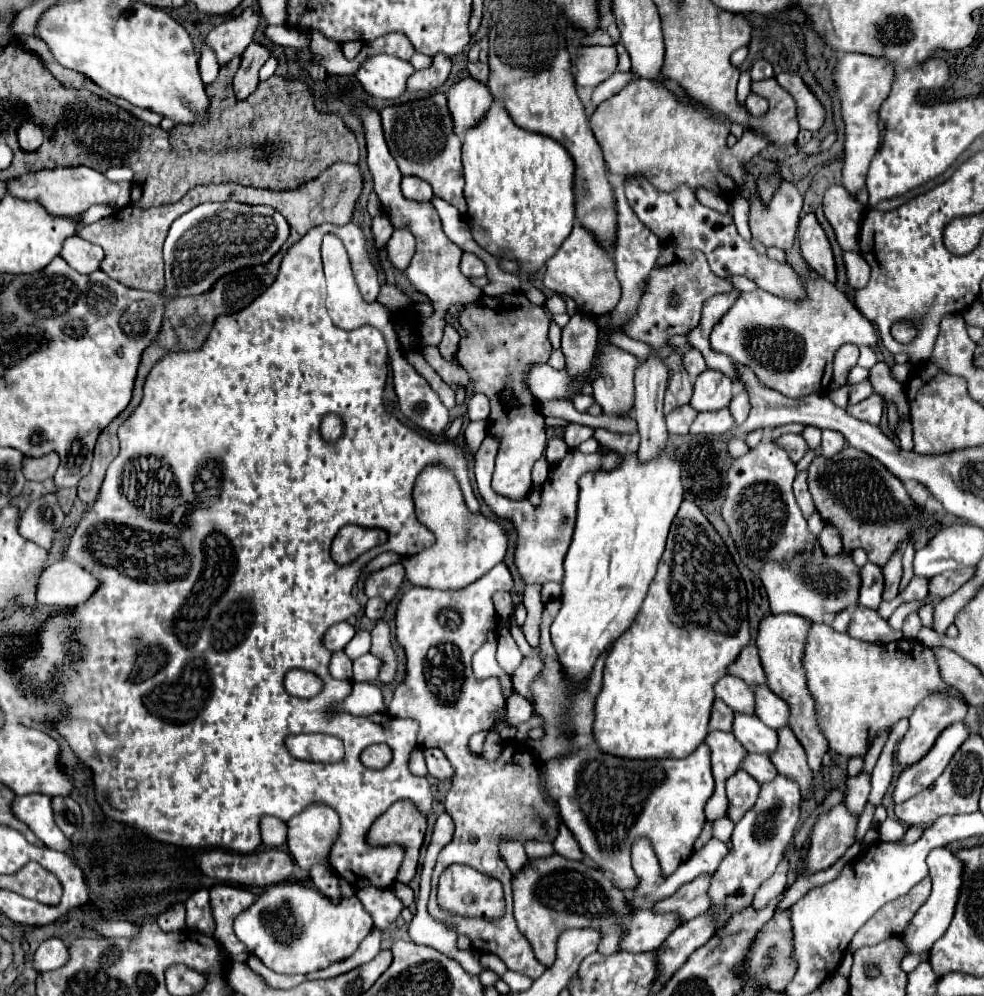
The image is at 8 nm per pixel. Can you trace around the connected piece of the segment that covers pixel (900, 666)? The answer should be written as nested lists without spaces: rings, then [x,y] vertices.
[[[812,623],[810,639],[806,645],[804,667],[806,667],[810,691],[818,703],[818,719],[822,719],[822,731],[830,743],[830,751],[846,757],[866,757],[872,741],[882,731],[890,729],[900,719],[910,717],[914,707],[930,695],[942,693],[964,701],[964,695],[942,679],[932,647],[926,647],[920,641],[900,639],[900,641],[890,641],[886,645],[876,645],[876,643],[854,639],[844,633],[836,633],[830,625]]]

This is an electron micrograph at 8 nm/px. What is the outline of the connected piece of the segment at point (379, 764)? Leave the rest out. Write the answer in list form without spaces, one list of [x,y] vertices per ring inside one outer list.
[[[372,745],[362,753],[362,763],[370,769],[380,770],[392,759],[392,751],[386,745]]]

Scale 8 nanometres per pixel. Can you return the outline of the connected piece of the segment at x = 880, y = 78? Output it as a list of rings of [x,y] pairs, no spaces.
[[[846,53],[838,59],[834,69],[834,81],[842,99],[842,117],[846,125],[846,159],[844,159],[844,187],[850,193],[856,193],[866,183],[868,165],[880,145],[880,127],[878,111],[880,105],[888,99],[890,87],[894,83],[894,63],[886,57],[870,57],[860,53]]]

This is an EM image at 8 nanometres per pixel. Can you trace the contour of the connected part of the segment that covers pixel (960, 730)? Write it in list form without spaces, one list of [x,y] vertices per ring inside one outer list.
[[[954,723],[954,727],[948,727],[948,731],[942,733],[938,737],[938,743],[934,743],[934,747],[930,749],[930,755],[922,759],[922,763],[916,763],[914,767],[908,767],[906,771],[900,773],[892,793],[894,805],[904,803],[914,795],[922,793],[924,789],[928,789],[942,775],[952,755],[960,749],[966,737],[968,737],[968,731],[964,723]]]

